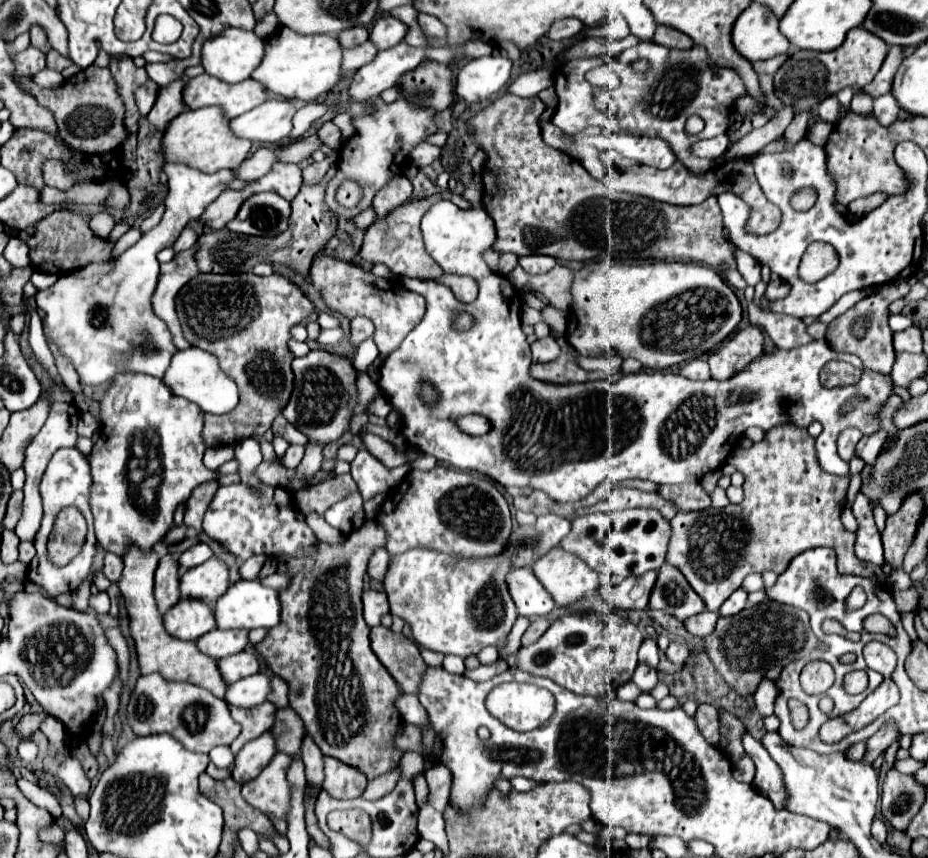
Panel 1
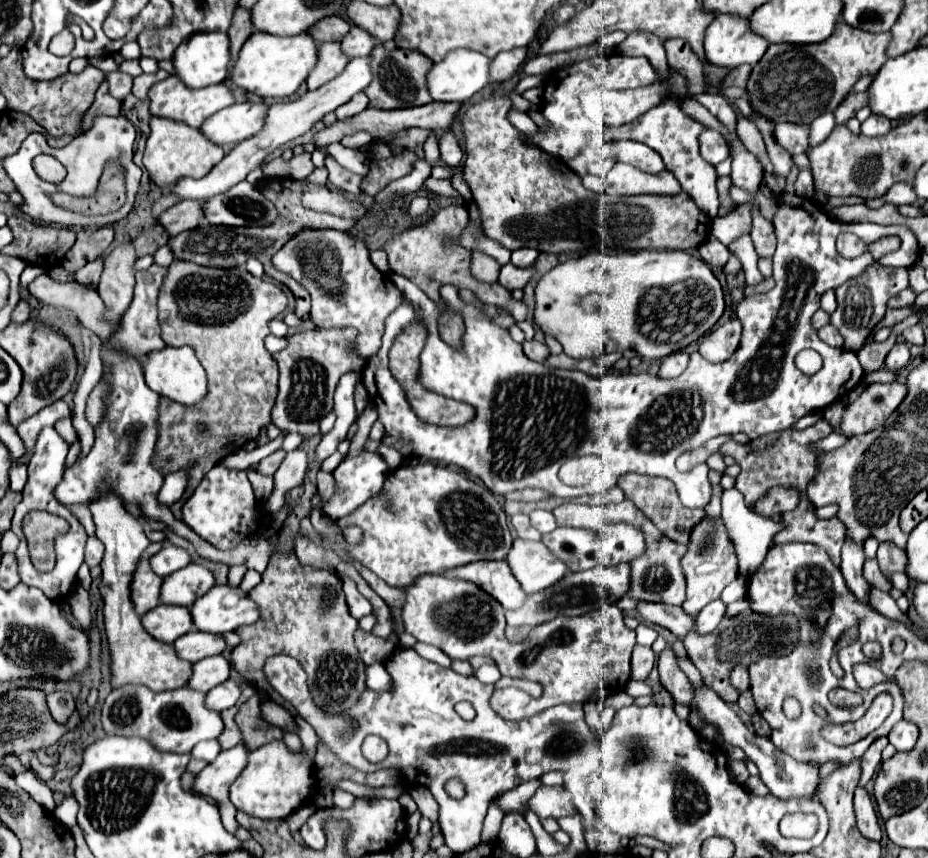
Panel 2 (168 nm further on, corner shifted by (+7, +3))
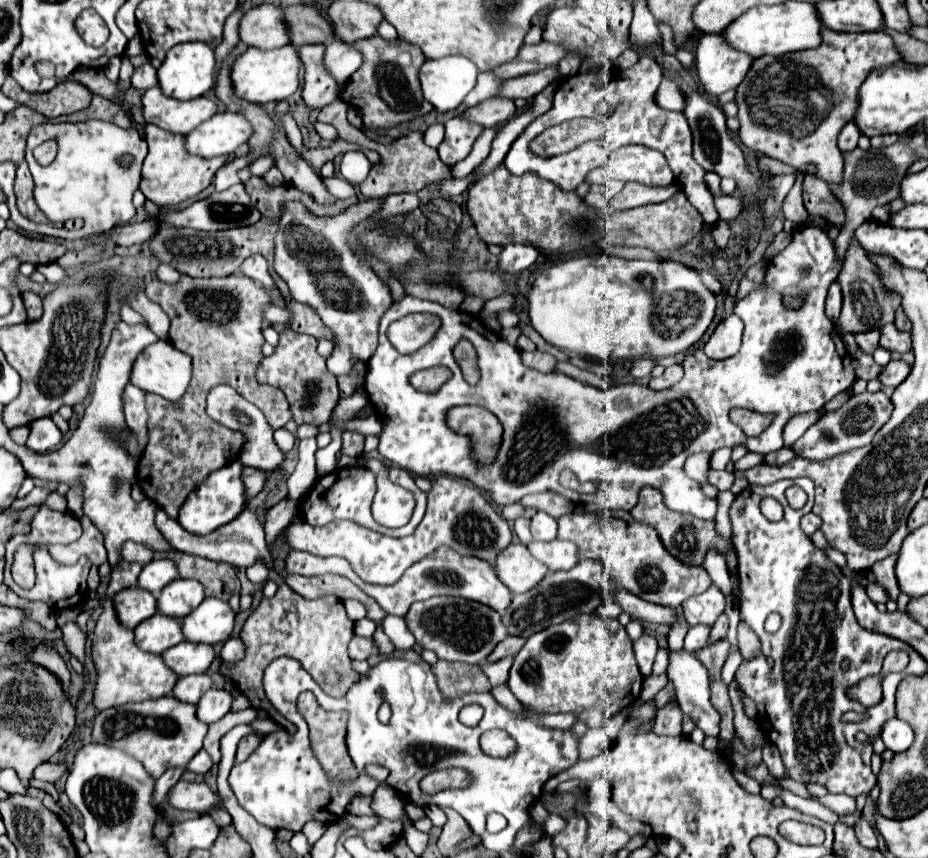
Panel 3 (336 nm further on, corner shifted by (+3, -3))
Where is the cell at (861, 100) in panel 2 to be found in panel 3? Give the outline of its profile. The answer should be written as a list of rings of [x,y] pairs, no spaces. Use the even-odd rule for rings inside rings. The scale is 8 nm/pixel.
[[[850,120],[850,122],[840,130],[840,136],[838,136],[838,148],[840,148],[842,152],[856,148],[858,136],[860,136],[860,130],[856,128],[856,122]]]

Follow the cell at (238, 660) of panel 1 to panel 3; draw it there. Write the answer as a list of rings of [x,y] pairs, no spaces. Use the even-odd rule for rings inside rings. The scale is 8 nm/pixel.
[[[192,674],[192,676],[182,676],[174,690],[172,690],[172,696],[176,696],[178,700],[182,702],[192,702],[196,704],[200,700],[200,696],[204,692],[208,692],[210,688],[214,686],[212,678],[208,674]]]

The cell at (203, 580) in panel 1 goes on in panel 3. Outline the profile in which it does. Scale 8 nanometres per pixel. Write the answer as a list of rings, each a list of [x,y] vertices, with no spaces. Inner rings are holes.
[[[176,578],[158,596],[158,610],[172,618],[184,618],[204,600],[204,586],[198,580]]]

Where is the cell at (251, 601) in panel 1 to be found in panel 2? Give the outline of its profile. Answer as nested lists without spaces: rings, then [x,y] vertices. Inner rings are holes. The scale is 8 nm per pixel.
[[[226,584],[226,586],[214,586],[212,590],[208,590],[208,594],[204,594],[204,598],[198,598],[190,608],[190,614],[196,630],[208,632],[208,634],[224,634],[224,632],[236,630],[238,626],[256,622],[258,608],[248,598],[248,594],[244,594],[240,588],[232,588]]]

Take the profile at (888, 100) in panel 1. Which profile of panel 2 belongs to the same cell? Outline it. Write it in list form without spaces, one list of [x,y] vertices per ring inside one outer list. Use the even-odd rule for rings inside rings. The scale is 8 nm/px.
[[[870,114],[866,122],[862,122],[862,134],[864,136],[884,136],[892,130],[892,122],[888,118],[880,118]]]

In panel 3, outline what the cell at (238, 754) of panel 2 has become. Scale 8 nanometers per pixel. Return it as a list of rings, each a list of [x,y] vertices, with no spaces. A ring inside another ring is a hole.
[[[180,780],[170,790],[170,804],[180,810],[208,812],[212,806],[222,806],[222,796],[208,786],[208,782]]]

